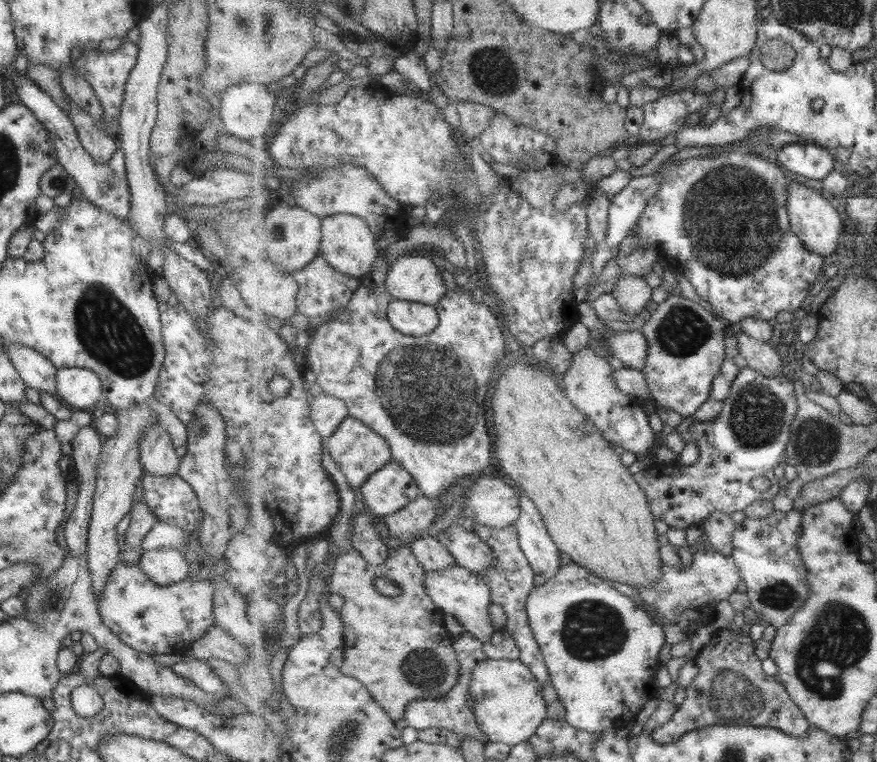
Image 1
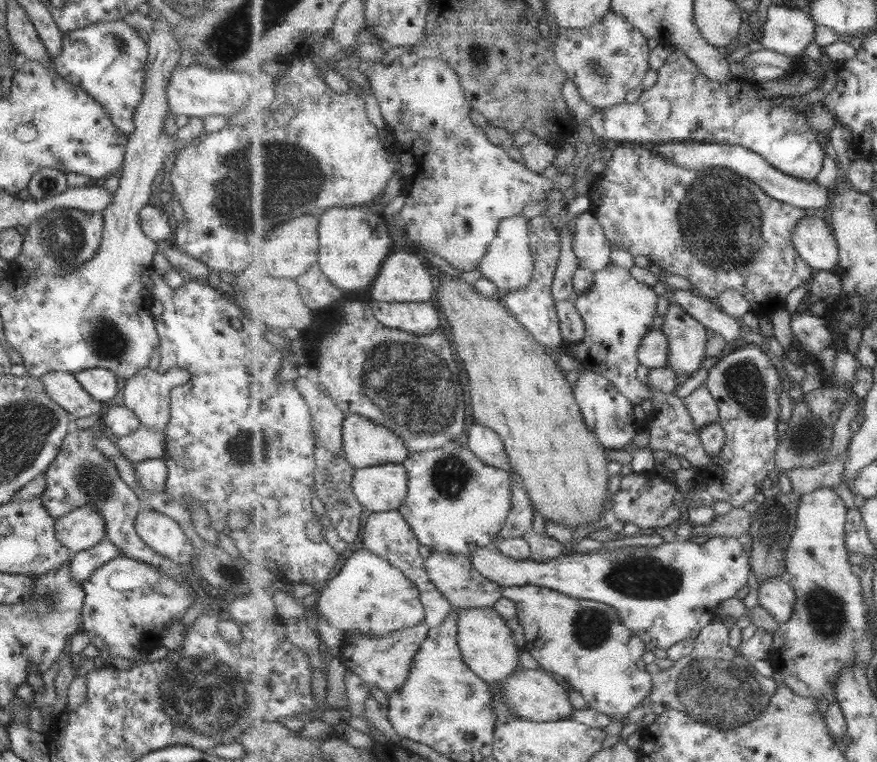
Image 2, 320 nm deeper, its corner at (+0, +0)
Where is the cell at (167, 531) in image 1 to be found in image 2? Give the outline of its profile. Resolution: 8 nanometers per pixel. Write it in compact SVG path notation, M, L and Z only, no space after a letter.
M103 537L95 546L76 552L70 557L69 576L74 581L82 583L96 568L119 555L120 552Z

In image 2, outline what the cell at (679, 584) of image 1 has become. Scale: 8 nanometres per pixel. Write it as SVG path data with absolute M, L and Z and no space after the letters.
M712 537L704 543L697 544L695 542L690 542L687 539L677 538L673 542L662 542L657 547L644 547L640 550L634 547L626 547L624 549L619 548L601 548L598 551L590 551L587 553L575 552L574 554L561 555L559 558L547 562L536 562L530 559L527 560L517 560L516 558L511 558L506 554L503 554L499 549L492 546L485 546L483 548L477 549L471 556L471 560L474 567L487 578L490 578L493 582L499 583L501 588L507 586L525 586L525 585L535 585L535 586L546 586L551 587L553 590L558 590L562 594L571 596L575 599L586 599L596 602L605 603L609 606L614 606L618 610L620 618L622 618L622 623L633 631L635 636L643 639L643 642L647 645L648 650L653 651L655 648L671 648L673 644L681 642L681 640L687 640L687 638L696 639L699 633L702 632L702 628L710 625L713 621L717 620L717 609L719 605L723 602L727 602L731 598L735 598L737 592L743 588L749 582L751 578L752 566L750 565L750 554L743 551L743 546L741 542L735 537Z

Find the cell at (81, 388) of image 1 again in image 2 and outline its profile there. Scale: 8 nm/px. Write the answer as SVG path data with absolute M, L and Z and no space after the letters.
M88 368L74 373L75 381L93 398L99 402L117 399L120 384L117 376L104 368Z

